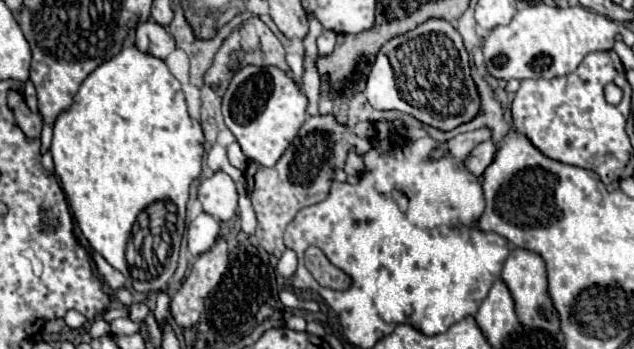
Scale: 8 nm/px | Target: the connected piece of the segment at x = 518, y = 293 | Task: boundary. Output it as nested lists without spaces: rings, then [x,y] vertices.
[[[519,247],[513,249],[503,265],[501,279],[507,283],[513,299],[515,299],[517,317],[523,325],[537,327],[537,329],[551,329],[551,333],[559,333],[559,313],[553,307],[553,301],[547,291],[545,261],[541,259],[539,253],[529,251],[529,249],[519,249]]]

